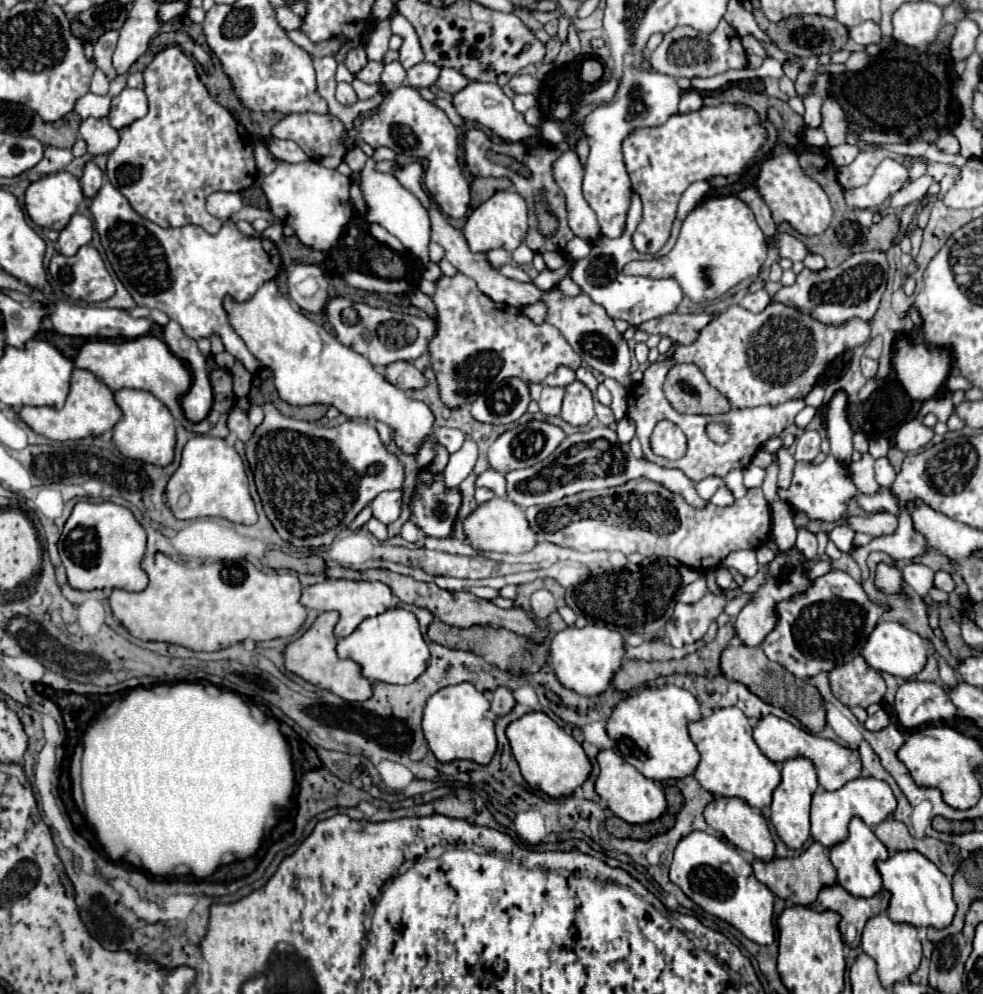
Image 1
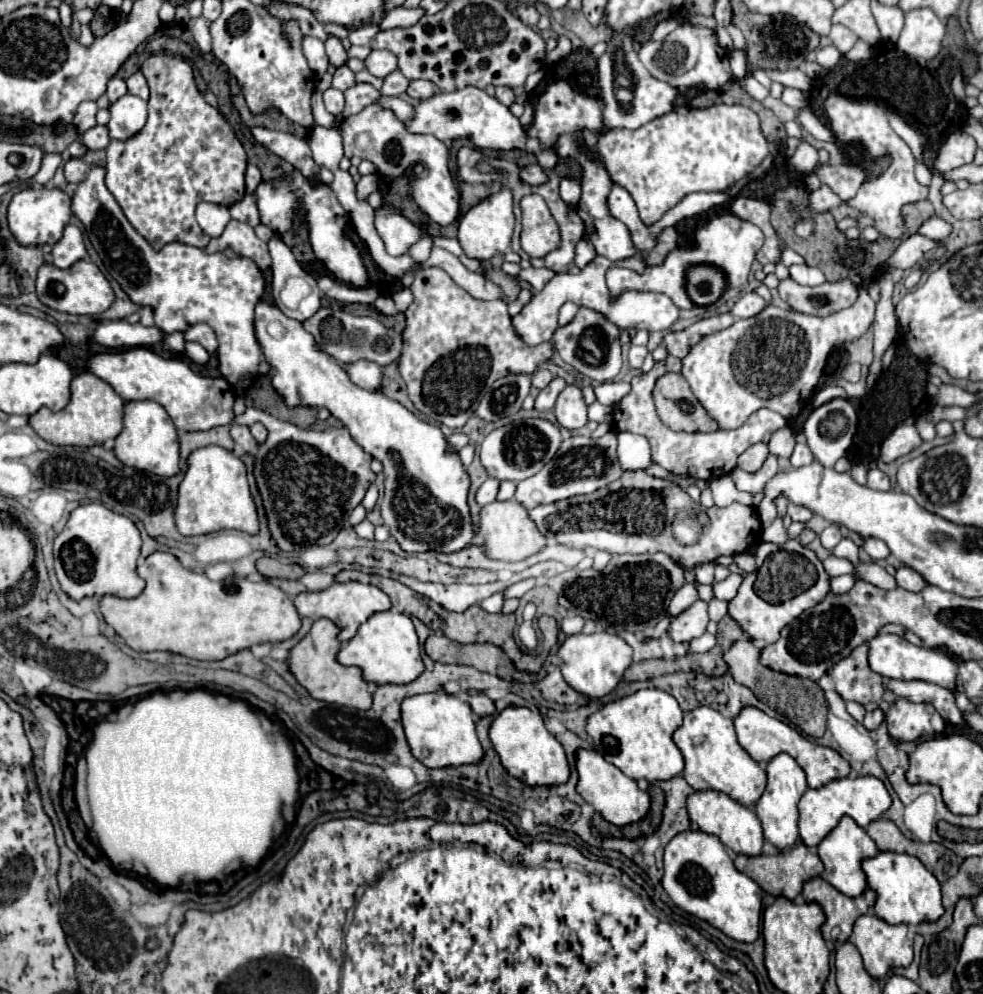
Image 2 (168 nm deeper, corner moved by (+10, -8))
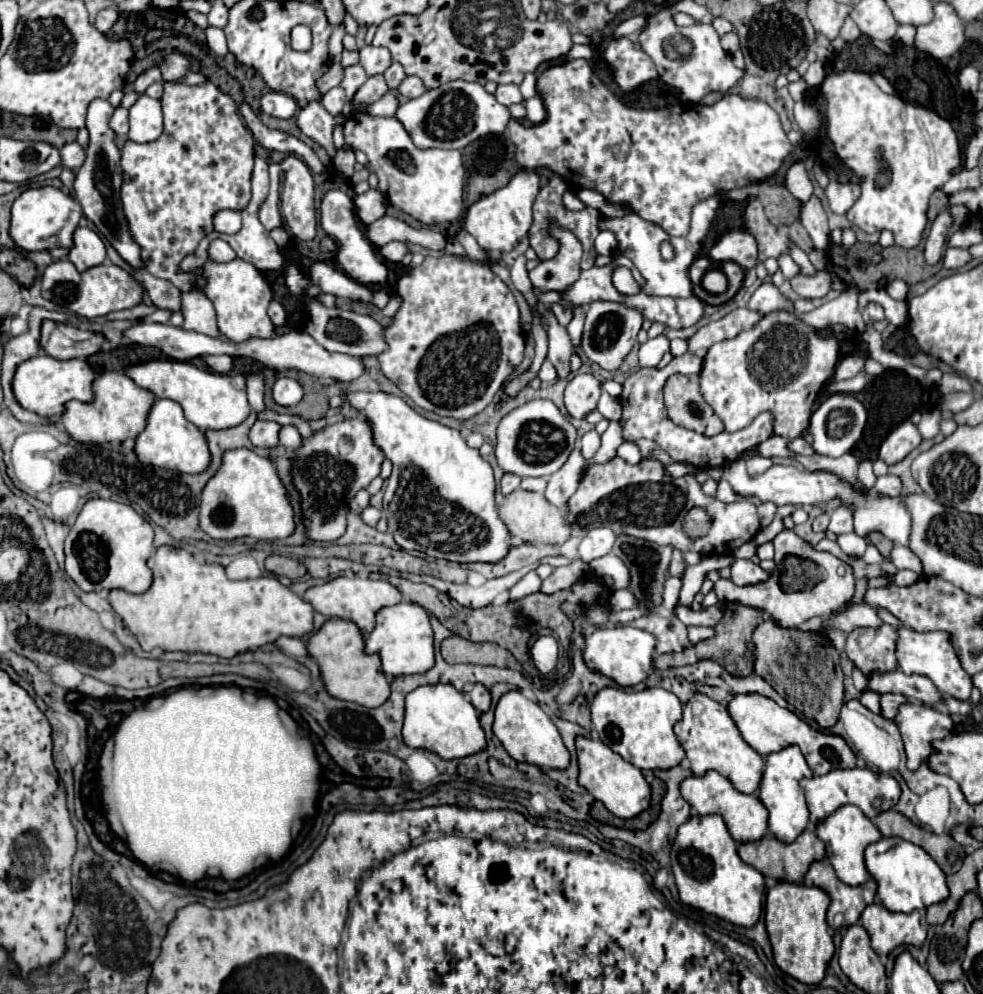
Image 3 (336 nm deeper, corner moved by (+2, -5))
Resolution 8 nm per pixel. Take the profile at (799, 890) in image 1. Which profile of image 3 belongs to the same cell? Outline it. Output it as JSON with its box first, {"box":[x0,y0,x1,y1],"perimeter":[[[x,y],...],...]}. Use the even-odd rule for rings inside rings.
{"box":[739,828,825,882],"perimeter":[[[807,828],[795,842],[785,844],[785,842],[777,842],[777,838],[773,836],[765,836],[759,842],[747,842],[747,844],[739,844],[739,856],[743,862],[751,864],[753,868],[757,868],[763,876],[773,878],[777,882],[801,882],[809,870],[809,866],[813,862],[819,862],[825,858],[825,844],[817,838],[817,834]]]}

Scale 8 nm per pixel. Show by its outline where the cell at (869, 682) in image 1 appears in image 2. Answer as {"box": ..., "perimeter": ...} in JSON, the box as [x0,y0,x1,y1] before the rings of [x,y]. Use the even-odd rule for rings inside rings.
{"box":[831,643,885,705],"perimeter":[[[869,643],[859,645],[849,657],[841,659],[831,669],[835,689],[845,701],[857,701],[861,705],[867,705],[869,701],[881,703],[881,697],[885,693],[883,677],[869,669],[867,655]]]}

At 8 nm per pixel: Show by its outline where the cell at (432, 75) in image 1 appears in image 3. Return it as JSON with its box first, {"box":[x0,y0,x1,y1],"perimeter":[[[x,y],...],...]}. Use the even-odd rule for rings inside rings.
{"box":[385,62,407,90],"perimeter":[[[393,62],[391,66],[389,66],[389,70],[385,70],[385,80],[387,80],[387,86],[391,88],[391,90],[397,90],[399,88],[399,84],[407,78],[405,76],[405,70],[403,70],[403,66],[401,64],[397,64],[397,62]]]}

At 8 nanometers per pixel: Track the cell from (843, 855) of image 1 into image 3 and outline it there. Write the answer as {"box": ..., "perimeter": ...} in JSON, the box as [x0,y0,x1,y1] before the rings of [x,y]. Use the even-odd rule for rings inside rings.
{"box":[815,804,881,886],"perimeter":[[[847,804],[843,808],[839,808],[835,814],[831,814],[829,818],[821,820],[817,824],[815,832],[825,842],[827,860],[835,868],[837,878],[841,878],[841,882],[845,882],[849,886],[861,886],[869,878],[863,852],[871,842],[877,842],[881,838],[881,832],[877,830],[877,826],[869,818],[865,818],[865,814],[857,806]]]}

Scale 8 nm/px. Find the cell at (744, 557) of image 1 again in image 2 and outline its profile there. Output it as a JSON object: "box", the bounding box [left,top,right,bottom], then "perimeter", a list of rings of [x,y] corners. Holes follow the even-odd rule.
{"box":[735,553,757,573],"perimeter":[[[749,553],[737,555],[737,557],[735,557],[735,563],[737,563],[745,573],[753,573],[753,569],[757,569],[757,567],[755,567],[755,557],[749,555]]]}

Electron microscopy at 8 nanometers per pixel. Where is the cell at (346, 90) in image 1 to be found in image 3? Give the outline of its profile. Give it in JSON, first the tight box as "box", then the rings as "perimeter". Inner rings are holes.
{"box":[321,86,345,114],"perimeter":[[[341,86],[329,90],[327,94],[323,94],[321,104],[325,106],[325,110],[327,110],[329,114],[341,114],[341,110],[343,110],[343,106],[345,106],[345,90],[343,90]]]}

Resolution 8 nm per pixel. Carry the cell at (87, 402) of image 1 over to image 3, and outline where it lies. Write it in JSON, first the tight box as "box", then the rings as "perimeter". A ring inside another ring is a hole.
{"box":[59,372,155,442],"perimeter":[[[103,372],[93,380],[93,400],[91,402],[74,402],[65,404],[65,410],[59,418],[65,432],[77,442],[123,442],[127,438],[135,438],[143,428],[155,396],[143,388],[139,388],[131,378],[121,372]]]}

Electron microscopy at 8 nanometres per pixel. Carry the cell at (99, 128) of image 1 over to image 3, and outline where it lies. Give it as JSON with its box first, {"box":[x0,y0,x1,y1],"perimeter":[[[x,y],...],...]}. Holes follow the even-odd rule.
{"box":[111,108,129,134],"perimeter":[[[117,108],[111,118],[111,128],[115,134],[127,134],[129,120],[127,120],[127,108]]]}

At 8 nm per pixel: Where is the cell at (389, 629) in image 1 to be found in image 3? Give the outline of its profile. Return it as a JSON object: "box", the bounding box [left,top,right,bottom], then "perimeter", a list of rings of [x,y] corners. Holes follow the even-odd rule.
{"box":[365,602,433,678],"perimeter":[[[409,602],[381,608],[377,612],[375,630],[365,638],[365,654],[379,654],[381,672],[389,678],[427,672],[433,666],[433,630],[429,614],[421,606]]]}

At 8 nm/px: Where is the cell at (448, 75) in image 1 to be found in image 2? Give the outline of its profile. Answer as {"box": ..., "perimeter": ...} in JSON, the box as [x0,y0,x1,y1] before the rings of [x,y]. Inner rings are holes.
{"box":[407,79,439,99],"perimeter":[[[419,79],[419,81],[409,81],[409,89],[407,95],[413,99],[429,99],[435,91],[439,91],[431,81]]]}

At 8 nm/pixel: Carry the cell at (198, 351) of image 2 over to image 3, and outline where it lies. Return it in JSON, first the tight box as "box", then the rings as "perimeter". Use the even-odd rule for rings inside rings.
{"box":[203,356,233,374],"perimeter":[[[203,356],[203,360],[205,360],[205,364],[211,368],[211,370],[215,370],[215,372],[221,372],[221,374],[227,374],[229,370],[231,370],[231,364],[233,364],[233,360],[231,360],[231,356]]]}

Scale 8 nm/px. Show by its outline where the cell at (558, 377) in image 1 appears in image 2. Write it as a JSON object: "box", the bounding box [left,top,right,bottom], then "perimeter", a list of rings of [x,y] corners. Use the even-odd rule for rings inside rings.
{"box":[533,369,553,389],"perimeter":[[[539,369],[537,373],[533,373],[533,387],[545,389],[551,383],[551,379],[553,379],[553,375],[547,369]]]}

